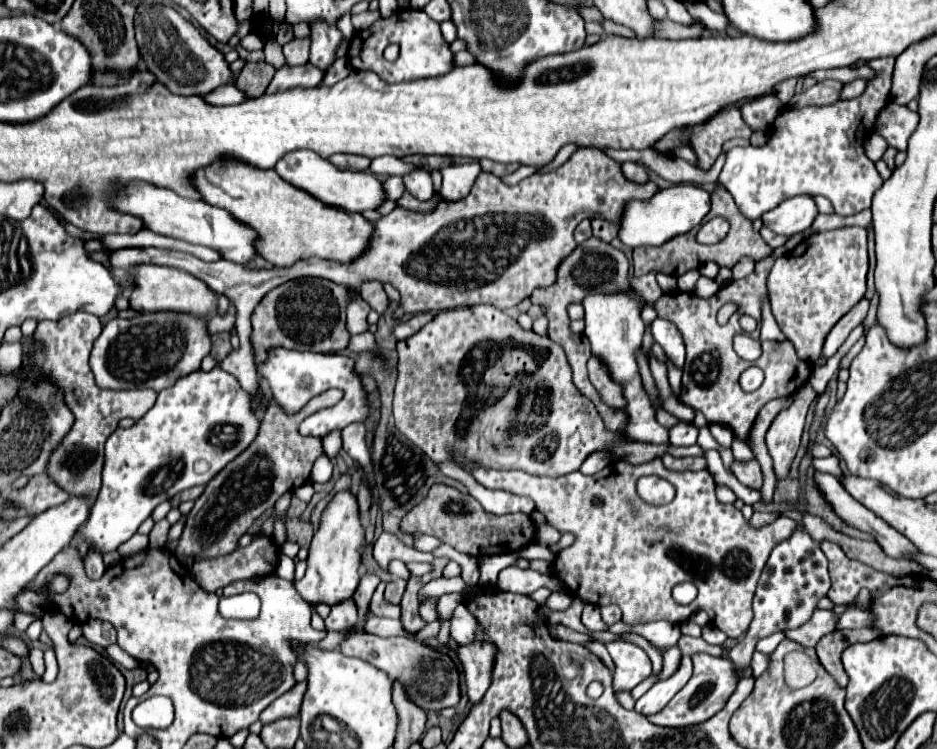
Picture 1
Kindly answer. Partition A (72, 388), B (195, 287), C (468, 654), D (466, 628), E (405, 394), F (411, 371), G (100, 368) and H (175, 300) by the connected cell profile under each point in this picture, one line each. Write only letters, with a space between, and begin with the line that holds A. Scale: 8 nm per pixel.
A
B H
C
D
E F
G

